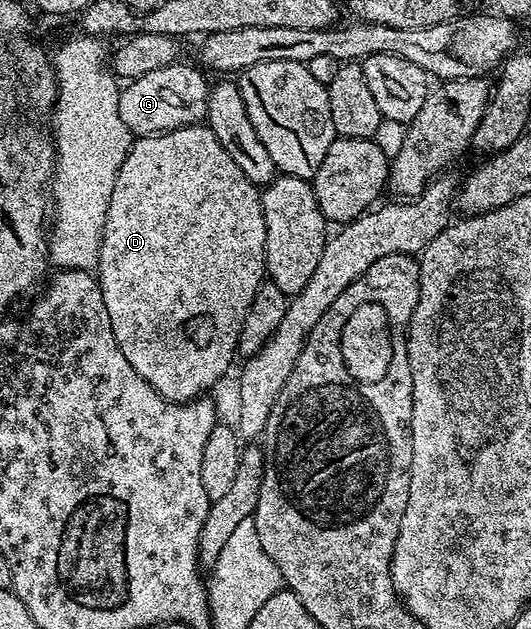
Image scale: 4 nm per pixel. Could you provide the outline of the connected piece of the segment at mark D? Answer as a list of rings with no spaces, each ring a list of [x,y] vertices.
[[[189,123],[186,127],[164,131],[161,135],[144,135],[133,140],[119,167],[108,205],[96,278],[104,293],[104,305],[108,309],[112,333],[116,337],[120,353],[128,357],[128,365],[132,365],[132,369],[136,369],[136,373],[140,373],[140,377],[144,377],[144,381],[148,381],[148,385],[155,387],[165,399],[173,403],[189,402],[201,393],[209,392],[206,390],[229,369],[230,358],[235,358],[238,349],[238,334],[242,328],[244,313],[248,313],[248,305],[252,305],[256,289],[267,278],[266,230],[259,188],[248,181],[248,177],[244,177],[244,172],[236,166],[236,161],[228,157],[224,145],[216,141],[216,133],[212,133],[210,127],[202,123]]]

